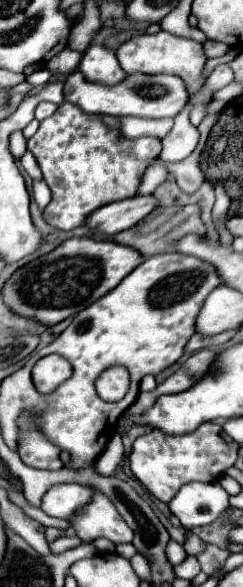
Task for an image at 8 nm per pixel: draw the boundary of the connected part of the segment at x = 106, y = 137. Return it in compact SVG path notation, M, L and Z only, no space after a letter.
M63 102L53 116L41 122L35 136L27 140L27 150L35 154L43 180L53 194L43 210L45 222L59 230L73 230L83 226L93 210L135 196L149 160L161 154L162 140L149 136L137 140L121 138L119 130L111 130L101 122L101 116L85 114L77 106Z

